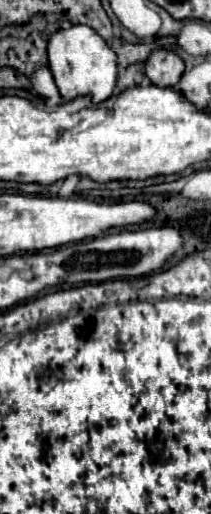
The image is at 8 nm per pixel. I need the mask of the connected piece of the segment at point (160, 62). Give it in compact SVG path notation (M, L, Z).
M157 49L151 51L151 55L143 63L143 69L153 85L177 85L185 71L185 63L173 51Z

